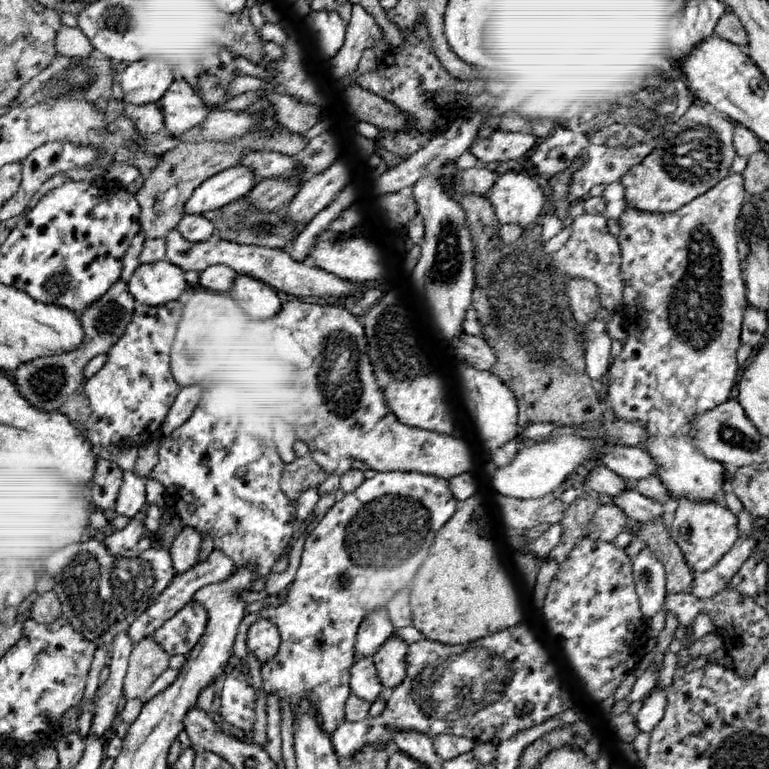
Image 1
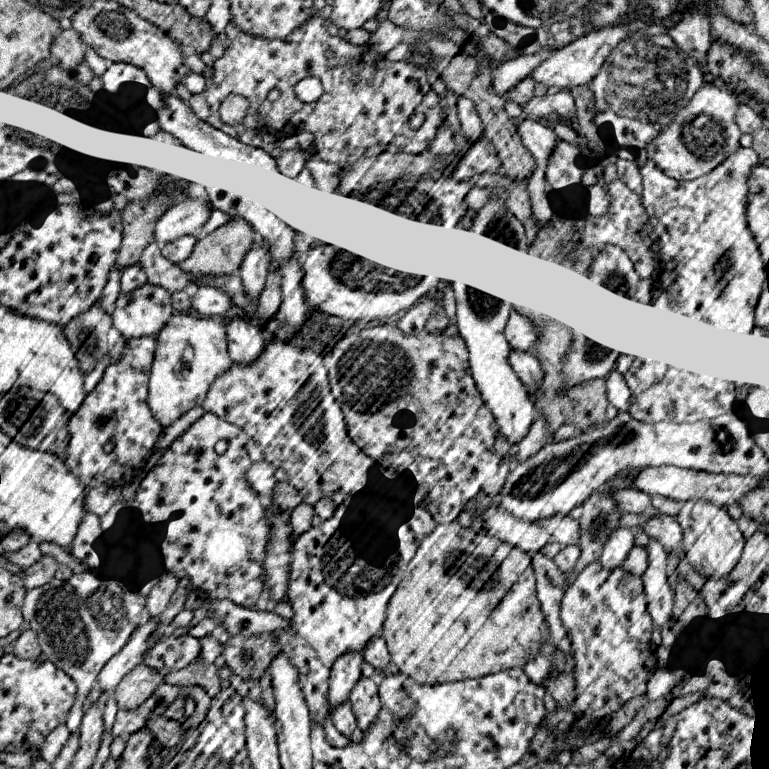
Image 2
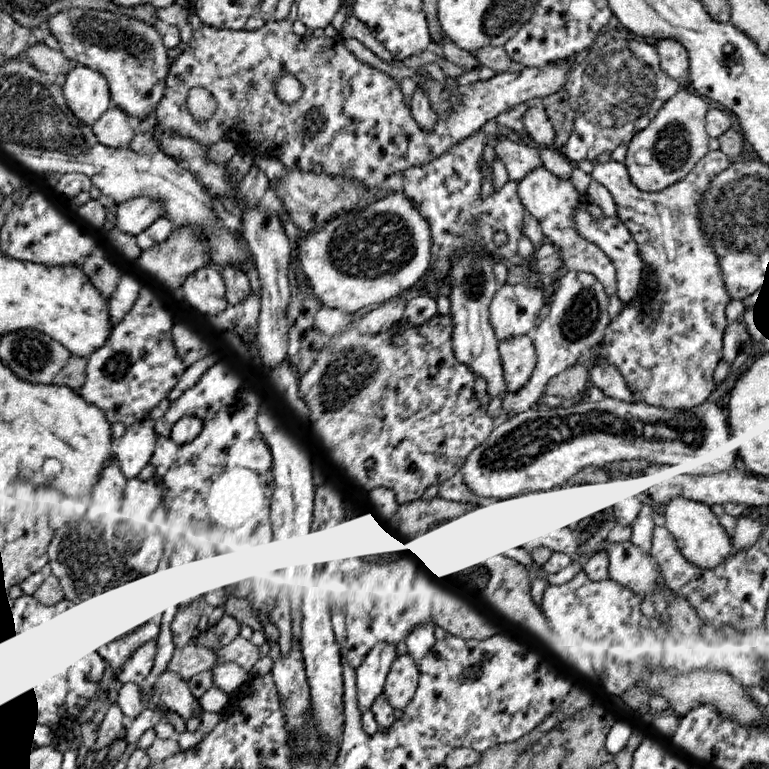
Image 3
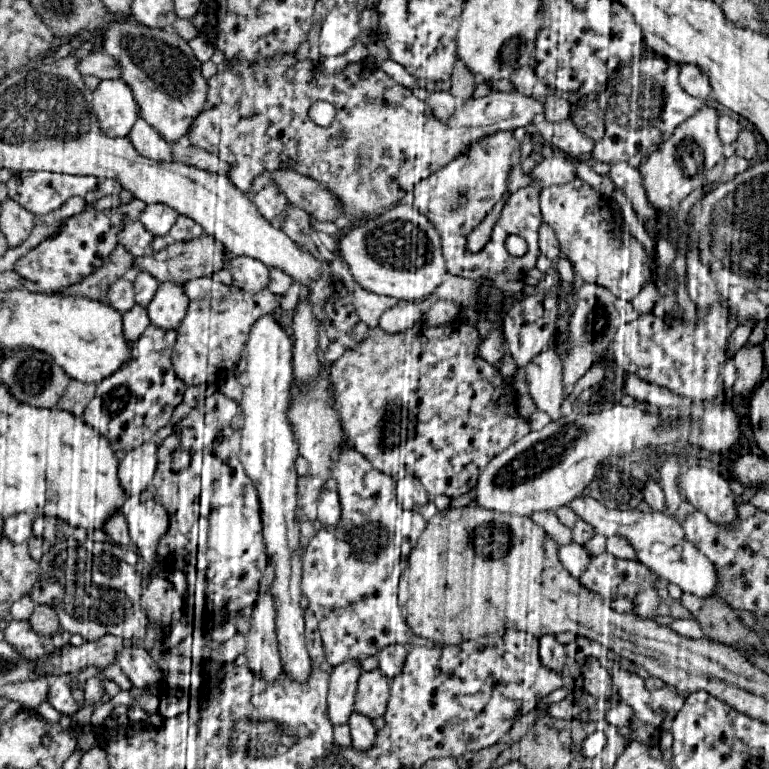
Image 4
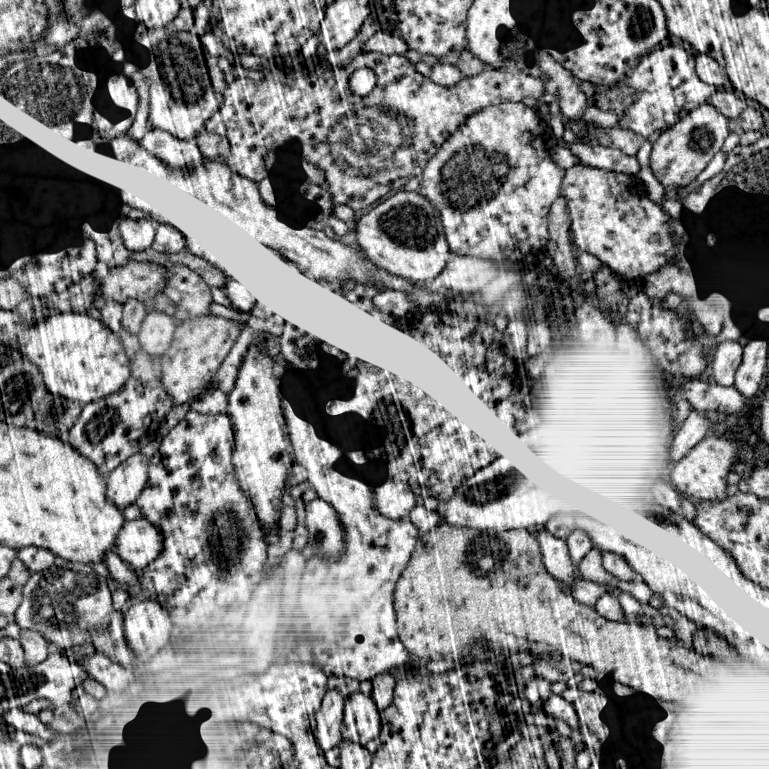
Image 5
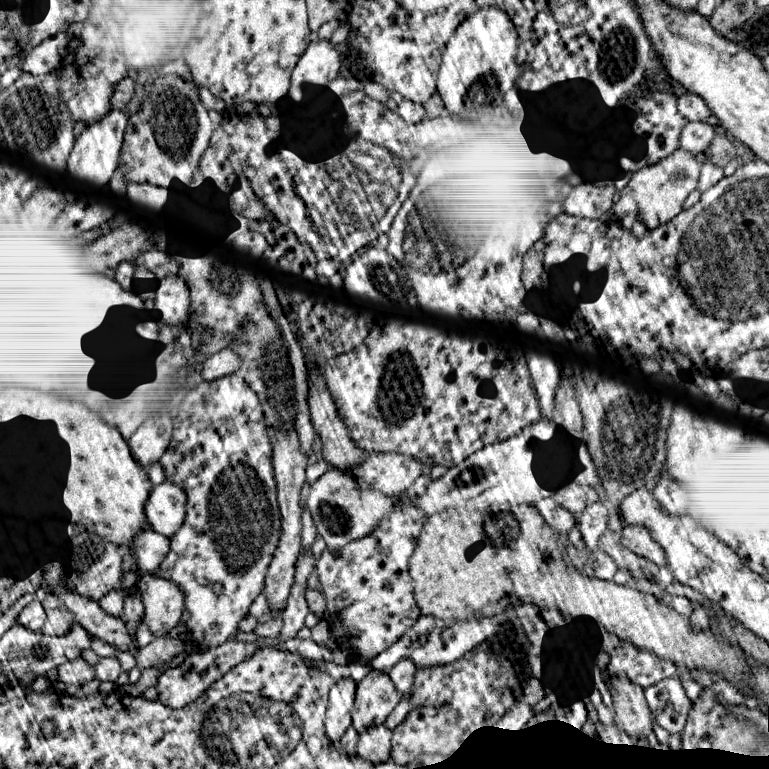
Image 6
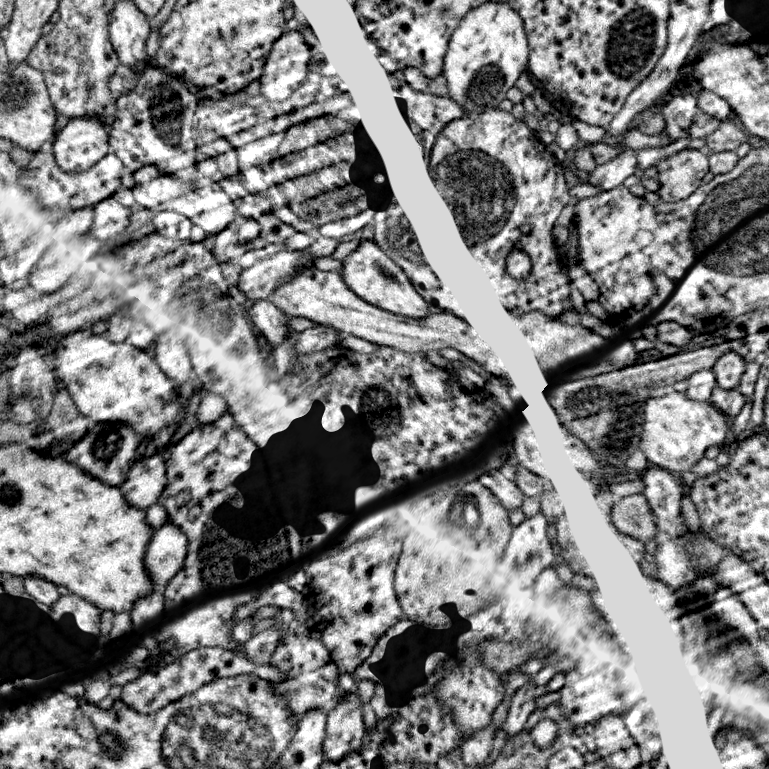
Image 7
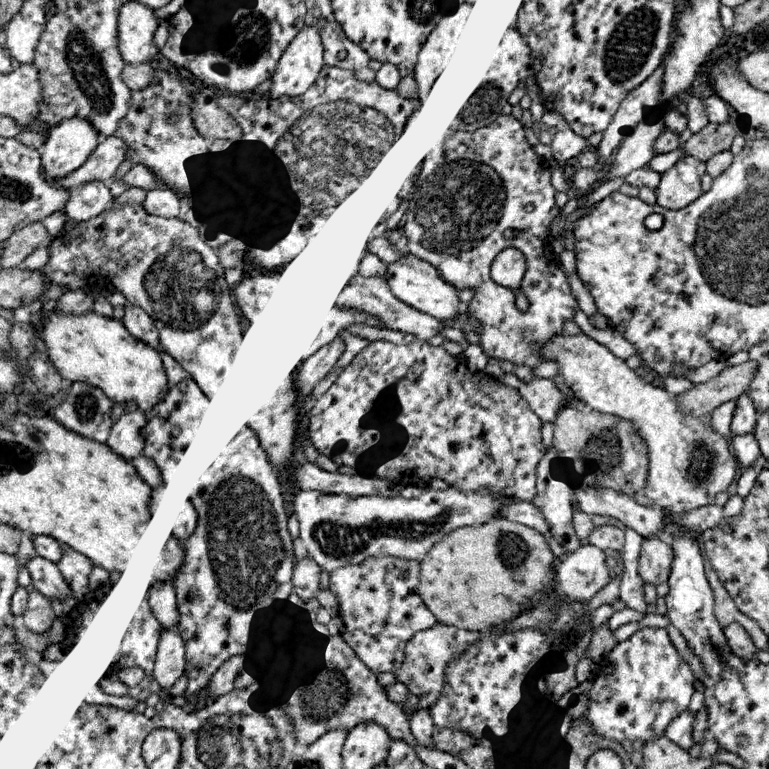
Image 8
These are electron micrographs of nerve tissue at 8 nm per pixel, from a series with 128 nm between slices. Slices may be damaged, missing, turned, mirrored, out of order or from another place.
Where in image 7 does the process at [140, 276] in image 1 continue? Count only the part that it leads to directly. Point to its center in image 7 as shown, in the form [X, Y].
[170, 351]

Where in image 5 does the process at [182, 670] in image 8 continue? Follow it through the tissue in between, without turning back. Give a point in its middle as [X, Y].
[148, 627]

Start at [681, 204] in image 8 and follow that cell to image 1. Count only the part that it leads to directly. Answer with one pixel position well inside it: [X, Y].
[697, 154]

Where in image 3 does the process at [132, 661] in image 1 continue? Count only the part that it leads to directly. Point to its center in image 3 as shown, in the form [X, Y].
[190, 660]

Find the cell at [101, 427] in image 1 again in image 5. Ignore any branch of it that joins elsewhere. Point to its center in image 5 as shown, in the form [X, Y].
[108, 431]

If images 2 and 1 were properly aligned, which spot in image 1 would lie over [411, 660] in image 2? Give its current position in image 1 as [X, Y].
[444, 620]

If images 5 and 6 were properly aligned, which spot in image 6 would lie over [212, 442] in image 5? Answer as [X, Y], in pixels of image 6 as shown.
[229, 409]

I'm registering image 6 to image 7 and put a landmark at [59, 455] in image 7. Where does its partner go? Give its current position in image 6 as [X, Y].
[70, 403]

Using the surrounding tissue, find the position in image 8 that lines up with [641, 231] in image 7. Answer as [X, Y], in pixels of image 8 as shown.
[642, 239]

